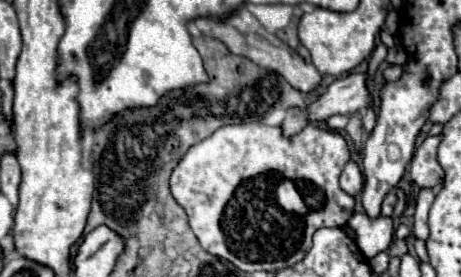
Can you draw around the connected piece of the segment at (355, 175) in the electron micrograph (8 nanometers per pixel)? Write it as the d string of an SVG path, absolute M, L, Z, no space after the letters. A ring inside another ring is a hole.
M348 161L340 175L340 187L350 195L358 195L362 191L362 185L364 185L364 179L362 179L362 171L358 163Z

